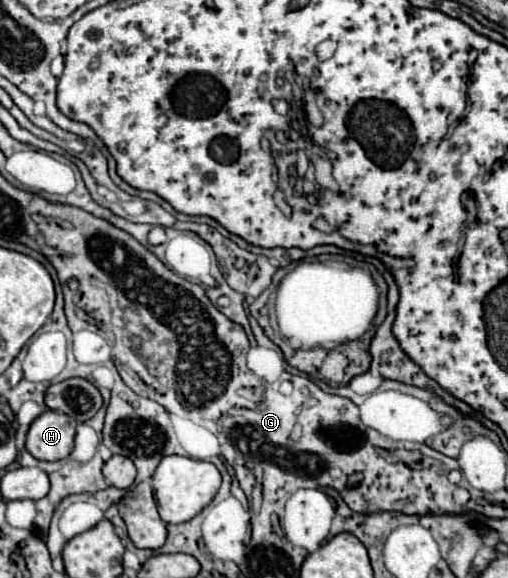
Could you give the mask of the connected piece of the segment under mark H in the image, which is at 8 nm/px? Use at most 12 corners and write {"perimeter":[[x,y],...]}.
{"perimeter":[[45,410],[27,432],[25,448],[37,460],[71,454],[75,420]]}

